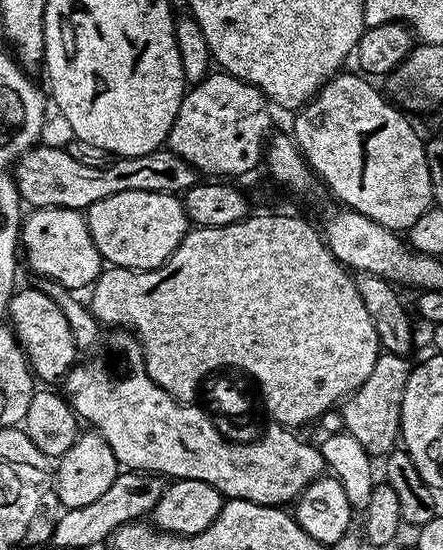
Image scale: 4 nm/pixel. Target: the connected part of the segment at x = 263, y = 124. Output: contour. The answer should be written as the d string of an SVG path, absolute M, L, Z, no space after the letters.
M213 71L210 72L204 80L196 82L191 88L188 88L185 93L185 97L182 99L179 107L179 115L176 116L176 121L173 124L172 131L169 132L168 139L166 141L167 147L172 150L173 153L179 155L183 160L188 162L195 170L200 174L205 175L205 173L211 173L210 176L219 178L219 179L233 179L235 175L243 175L251 170L253 170L257 165L260 166L264 156L265 142L267 136L265 135L269 131L271 125L271 113L269 111L269 101L268 98L265 98L264 95L259 92L251 84L247 84L246 81L239 80L239 78L230 75L224 71Z

